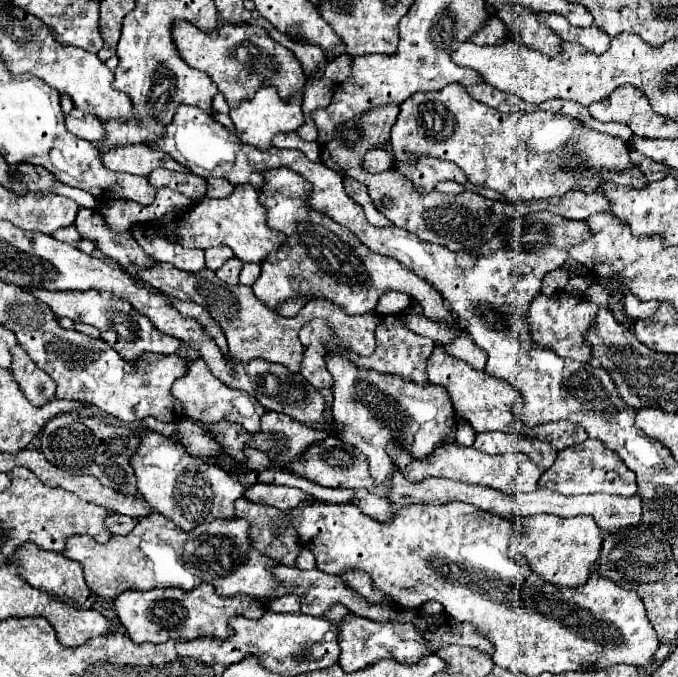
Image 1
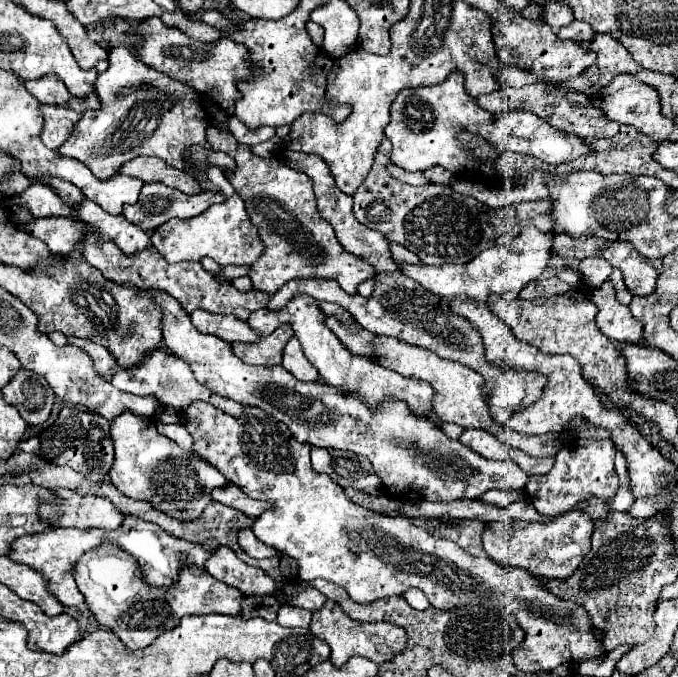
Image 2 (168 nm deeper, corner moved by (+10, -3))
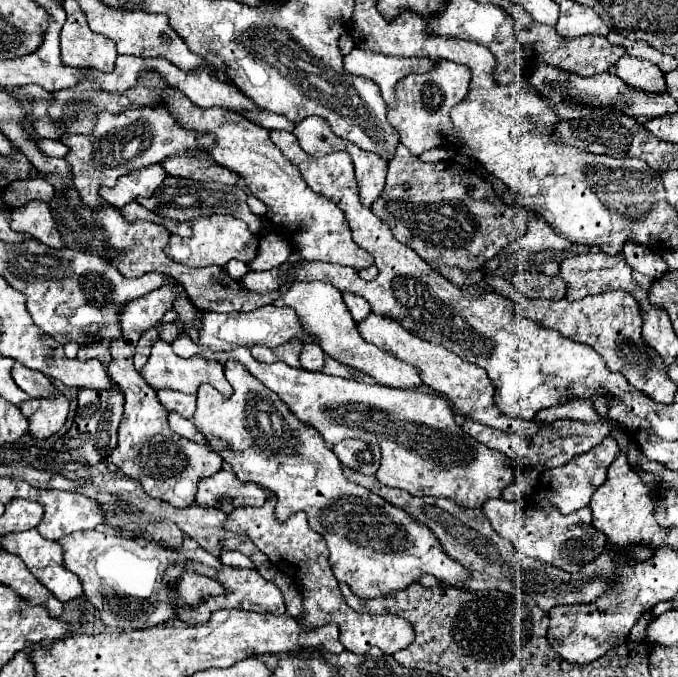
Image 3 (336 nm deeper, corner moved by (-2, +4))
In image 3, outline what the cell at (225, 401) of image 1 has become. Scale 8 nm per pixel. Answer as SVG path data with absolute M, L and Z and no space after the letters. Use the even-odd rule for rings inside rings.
M158 340L154 346L152 346L152 354L148 358L148 362L144 364L144 368L140 370L140 374L144 376L144 380L154 388L154 390L160 390L160 388L170 388L170 390L180 390L180 392L186 392L186 394L196 394L198 386L208 382L210 386L214 386L220 394L224 396L230 396L232 394L232 386L228 384L226 376L222 374L222 366L218 366L218 362L204 362L204 358L200 356L194 356L194 358L180 358L174 354L172 346L164 340Z

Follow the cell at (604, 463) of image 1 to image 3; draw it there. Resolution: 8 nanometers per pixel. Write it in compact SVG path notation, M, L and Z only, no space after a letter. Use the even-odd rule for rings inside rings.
M612 436L604 438L598 446L594 446L592 450L588 450L588 452L584 452L584 454L578 454L576 458L572 458L572 460L566 462L564 466L554 468L554 470L546 470L546 472L540 476L540 482L538 482L540 494L544 494L544 496L546 496L560 512L564 512L564 514L588 506L592 494L594 494L596 488L604 482L606 470L608 470L608 466L612 464L612 458L618 456L618 452L620 452L618 442L616 442Z

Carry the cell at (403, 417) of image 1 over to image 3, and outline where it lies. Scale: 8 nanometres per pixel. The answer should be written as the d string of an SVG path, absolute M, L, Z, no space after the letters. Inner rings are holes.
M292 280L290 288L278 296L274 302L274 306L290 306L296 310L296 314L300 316L300 322L304 324L304 328L308 332L312 332L314 336L318 336L320 346L326 354L330 354L332 358L336 358L338 362L352 366L368 376L372 376L376 382L382 382L384 386L396 386L396 388L414 388L420 386L422 380L416 372L414 366L400 362L398 358L390 356L386 350L380 350L374 344L368 344L362 340L362 336L356 330L356 324L352 320L352 316L348 314L348 308L344 306L342 294L338 288L334 288L328 282L300 282L300 280Z

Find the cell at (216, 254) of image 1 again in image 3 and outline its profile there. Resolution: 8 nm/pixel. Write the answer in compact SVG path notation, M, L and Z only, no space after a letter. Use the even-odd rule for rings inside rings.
M230 260L230 262L228 262L228 266L226 266L226 272L228 272L232 278L242 280L242 278L244 278L244 274L248 272L248 266L246 266L244 262L240 262L240 260Z

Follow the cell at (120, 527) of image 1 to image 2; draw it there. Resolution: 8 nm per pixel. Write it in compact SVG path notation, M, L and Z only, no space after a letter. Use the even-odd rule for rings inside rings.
M56 491L64 501L60 505L42 505L40 517L50 519L54 527L108 529L122 525L124 515L108 501L96 495L80 495L74 491Z

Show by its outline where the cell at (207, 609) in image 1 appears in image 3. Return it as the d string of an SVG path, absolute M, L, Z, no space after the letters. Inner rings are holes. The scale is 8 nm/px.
M98 530L74 532L60 538L58 542L64 552L62 566L80 578L84 596L100 612L102 622L124 632L172 622L176 618L176 606L198 604L210 596L226 594L220 582L192 572L184 574L182 582L176 584L176 588L166 588L166 584L162 582L164 572L174 562L182 564L188 560L196 560L214 568L222 566L218 558L200 548L198 542L188 536L184 536L182 544L176 548L152 540L126 540L122 536Z

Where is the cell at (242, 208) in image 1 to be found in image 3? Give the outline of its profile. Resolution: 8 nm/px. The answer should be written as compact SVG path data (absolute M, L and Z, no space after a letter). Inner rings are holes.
M214 214L214 216L204 216L198 218L192 224L194 236L192 238L180 238L180 236L170 236L168 246L166 246L166 254L168 258L172 258L174 262L180 262L184 266L192 266L192 268L202 268L202 266L226 266L232 258L234 260L242 260L242 262L250 262L256 256L258 250L258 236L254 236L248 226L234 218L234 216L222 216L222 214Z

